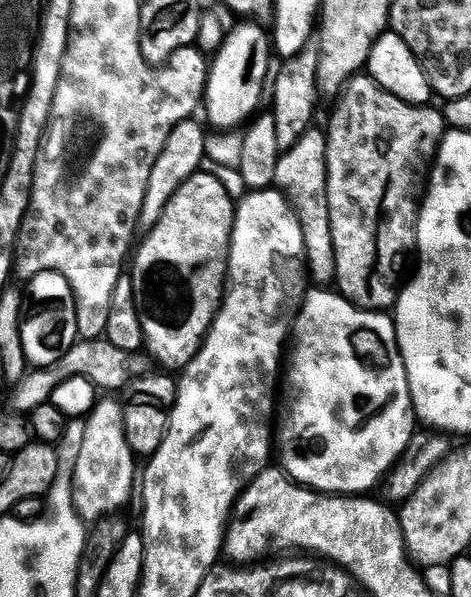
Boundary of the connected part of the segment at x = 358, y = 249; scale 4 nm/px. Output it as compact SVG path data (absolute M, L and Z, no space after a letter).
M367 75L349 78L339 90L336 110L326 124L328 138L328 206L330 235L334 239L336 264L335 288L359 309L392 311L396 307L396 260L400 253L416 244L418 202L426 185L436 151L446 132L446 122L439 108L411 105L390 95Z

